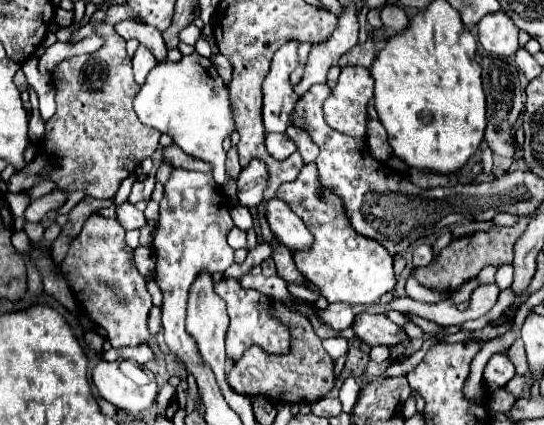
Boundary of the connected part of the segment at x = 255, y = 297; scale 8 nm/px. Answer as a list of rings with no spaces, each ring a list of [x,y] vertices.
[[[224,278],[224,280],[216,282],[214,290],[228,304],[230,326],[228,326],[228,334],[226,334],[226,354],[234,362],[244,354],[244,350],[248,350],[254,344],[264,348],[270,354],[286,354],[288,352],[290,332],[288,332],[288,328],[284,324],[280,324],[278,320],[270,318],[270,314],[266,312],[266,308],[270,306],[270,298],[268,296],[264,296],[258,290],[252,290],[252,288],[242,288],[236,278]]]

